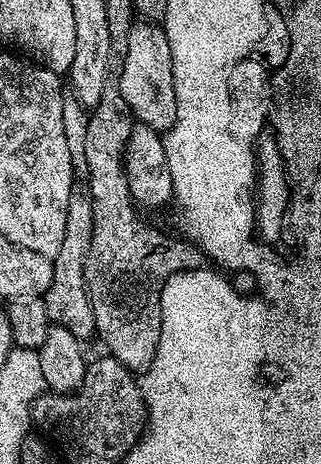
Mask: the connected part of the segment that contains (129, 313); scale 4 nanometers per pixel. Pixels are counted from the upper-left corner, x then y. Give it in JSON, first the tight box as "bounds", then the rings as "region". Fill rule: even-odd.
{"bounds":[85,174,202,372],"region":[[[92,174],[90,200],[97,198],[97,226],[85,260],[85,284],[94,309],[96,337],[105,341],[108,353],[134,372],[151,368],[159,348],[161,293],[171,275],[202,265],[202,247],[192,241],[168,238],[137,215],[125,174]]]}

